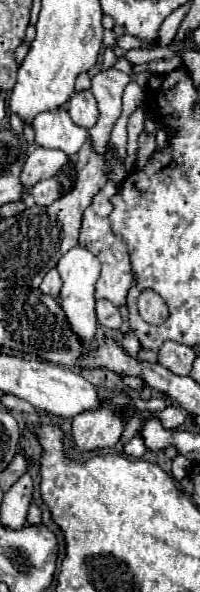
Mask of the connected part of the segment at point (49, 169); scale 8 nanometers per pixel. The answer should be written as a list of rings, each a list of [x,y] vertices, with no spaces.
[[[37,146],[33,152],[29,152],[25,166],[21,170],[21,184],[25,192],[29,192],[31,186],[35,186],[39,180],[55,176],[65,162],[69,162],[69,156],[63,154],[61,150],[49,150]]]

